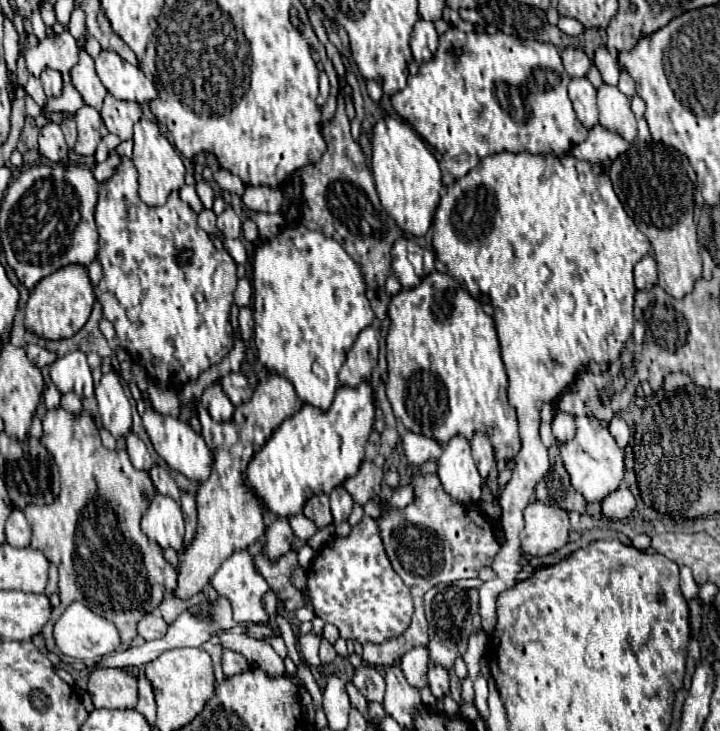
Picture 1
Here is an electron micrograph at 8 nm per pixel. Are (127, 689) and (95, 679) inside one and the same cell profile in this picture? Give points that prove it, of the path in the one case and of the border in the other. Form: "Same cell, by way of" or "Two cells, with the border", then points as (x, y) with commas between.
Same cell, by way of (123, 694)

